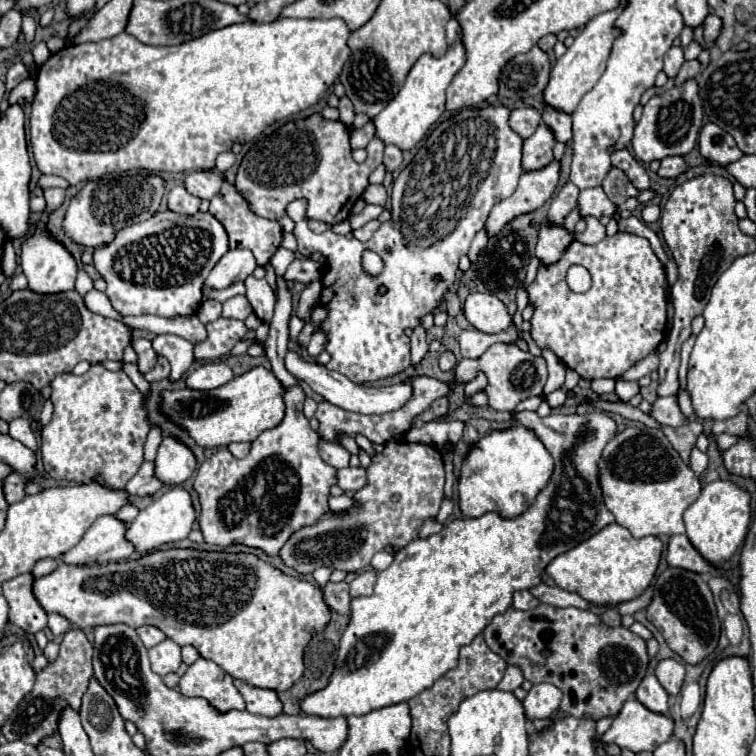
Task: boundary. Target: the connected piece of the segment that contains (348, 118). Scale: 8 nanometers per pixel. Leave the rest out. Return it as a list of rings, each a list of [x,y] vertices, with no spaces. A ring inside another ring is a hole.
[[[343,96],[343,98],[339,100],[339,120],[341,120],[345,126],[351,126],[351,124],[353,124],[353,116],[355,116],[353,104],[351,104],[351,100],[349,100],[347,96]]]

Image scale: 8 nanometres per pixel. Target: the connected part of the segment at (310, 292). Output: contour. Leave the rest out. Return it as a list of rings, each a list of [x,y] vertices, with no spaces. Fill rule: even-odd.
[[[319,278],[315,282],[311,282],[309,286],[305,286],[305,290],[301,292],[301,298],[299,298],[299,304],[297,304],[297,310],[295,314],[305,320],[305,324],[311,320],[311,312],[315,310],[315,302],[319,298],[319,292],[321,292],[321,282]]]

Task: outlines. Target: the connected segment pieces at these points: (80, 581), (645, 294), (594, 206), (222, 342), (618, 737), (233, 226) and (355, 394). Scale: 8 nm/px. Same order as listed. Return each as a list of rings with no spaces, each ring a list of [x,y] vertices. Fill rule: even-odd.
[[[169,548],[169,550],[149,552],[149,554],[141,556],[139,560],[129,560],[129,562],[109,562],[109,564],[91,564],[91,566],[71,566],[71,564],[59,562],[55,572],[33,580],[33,596],[37,598],[37,602],[41,604],[41,608],[47,614],[61,614],[77,628],[93,628],[93,626],[101,626],[101,624],[119,624],[119,622],[127,624],[131,628],[139,628],[143,624],[157,626],[171,640],[175,640],[179,646],[185,646],[185,644],[195,646],[203,658],[213,660],[219,668],[223,668],[233,678],[239,678],[239,680],[243,680],[251,686],[257,686],[257,688],[269,688],[269,690],[277,690],[277,692],[291,688],[303,676],[303,670],[305,670],[303,648],[307,646],[311,636],[321,632],[329,622],[329,608],[327,608],[327,604],[323,600],[323,592],[319,588],[315,588],[313,584],[309,584],[305,580],[299,580],[299,578],[293,578],[293,576],[279,572],[277,568],[259,560],[253,554],[227,554],[227,552],[199,552],[199,550]]]
[[[617,232],[613,236],[605,236],[599,244],[593,246],[571,242],[559,262],[551,266],[539,266],[535,282],[527,288],[529,302],[535,304],[535,314],[531,318],[531,336],[539,348],[551,348],[565,366],[579,372],[579,376],[585,380],[617,378],[641,358],[655,352],[665,336],[665,282],[667,272],[659,258],[653,254],[647,238],[629,232]],[[573,264],[585,266],[593,278],[593,286],[585,294],[571,292],[565,282],[565,274]]]
[[[601,186],[581,190],[577,206],[579,206],[581,218],[585,218],[585,216],[601,218],[601,216],[613,216],[615,214],[615,204],[607,198],[607,194],[603,192]]]
[[[221,316],[215,322],[207,324],[207,332],[209,332],[209,338],[195,346],[197,360],[215,360],[227,354],[239,340],[245,338],[247,326],[241,320]]]
[[[629,698],[615,716],[611,728],[601,736],[603,744],[617,744],[621,750],[653,752],[673,734],[673,720],[663,714],[647,710],[637,698]]]
[[[223,182],[219,194],[211,198],[209,212],[223,224],[223,228],[225,228],[225,232],[229,236],[229,248],[247,248],[247,250],[251,250],[259,266],[269,264],[271,256],[281,246],[281,226],[279,226],[279,222],[277,220],[267,220],[267,218],[255,216],[249,210],[245,198],[229,182]]]
[[[287,352],[285,356],[285,366],[287,370],[299,378],[305,380],[313,392],[321,394],[327,402],[349,410],[349,412],[359,412],[359,414],[385,414],[385,412],[393,412],[397,408],[401,408],[411,396],[413,396],[413,388],[411,384],[403,382],[403,384],[395,384],[395,386],[363,386],[363,384],[355,384],[351,382],[347,376],[339,374],[339,372],[331,372],[325,366],[307,362],[303,358],[299,358],[295,352]]]

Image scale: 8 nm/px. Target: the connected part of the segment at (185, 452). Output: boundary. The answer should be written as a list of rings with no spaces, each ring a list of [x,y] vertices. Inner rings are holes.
[[[163,438],[157,458],[155,472],[163,486],[179,486],[183,484],[195,470],[193,452],[175,438]]]

